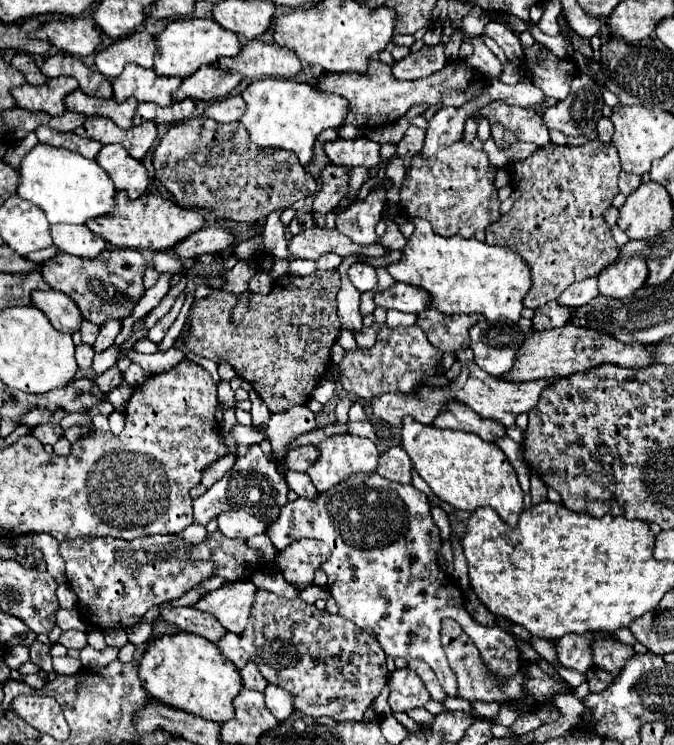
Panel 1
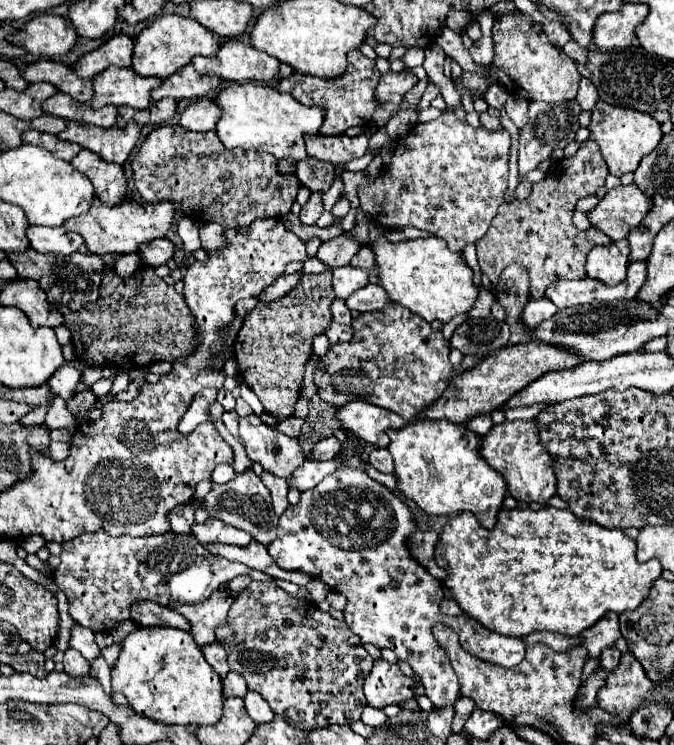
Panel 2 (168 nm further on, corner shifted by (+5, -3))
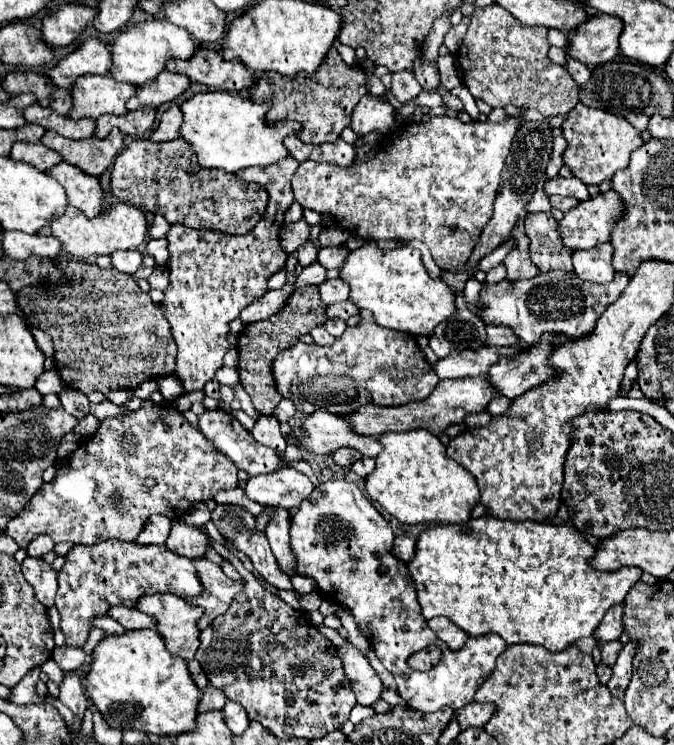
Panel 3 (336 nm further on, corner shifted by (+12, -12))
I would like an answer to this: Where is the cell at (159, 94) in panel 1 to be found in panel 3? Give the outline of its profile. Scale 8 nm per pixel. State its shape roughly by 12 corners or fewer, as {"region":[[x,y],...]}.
{"region":[[108,74],[76,80],[74,120],[124,116],[136,86]]}

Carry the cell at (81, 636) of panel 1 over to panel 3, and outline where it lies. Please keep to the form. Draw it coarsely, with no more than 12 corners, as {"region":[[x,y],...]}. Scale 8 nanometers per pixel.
{"region":[[80,672],[64,674],[58,700],[84,716],[86,696]]}

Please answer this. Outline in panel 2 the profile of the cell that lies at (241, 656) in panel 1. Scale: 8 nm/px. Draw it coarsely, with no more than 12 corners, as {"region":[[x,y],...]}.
{"region":[[219,643],[201,647],[207,663],[223,677],[229,673],[227,655]]}

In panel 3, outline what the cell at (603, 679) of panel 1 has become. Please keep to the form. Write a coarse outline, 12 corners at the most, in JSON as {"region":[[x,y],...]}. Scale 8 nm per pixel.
{"region":[[622,642],[602,646],[602,662],[612,666],[616,662]]}

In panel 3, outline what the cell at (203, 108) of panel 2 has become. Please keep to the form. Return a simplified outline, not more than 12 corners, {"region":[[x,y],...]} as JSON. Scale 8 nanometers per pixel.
{"region":[[170,106],[150,140],[180,138],[180,108]]}

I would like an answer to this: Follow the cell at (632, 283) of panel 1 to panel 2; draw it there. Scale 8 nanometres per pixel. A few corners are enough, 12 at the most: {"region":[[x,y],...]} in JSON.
{"region":[[627,239],[593,247],[587,275],[621,283],[627,275]]}

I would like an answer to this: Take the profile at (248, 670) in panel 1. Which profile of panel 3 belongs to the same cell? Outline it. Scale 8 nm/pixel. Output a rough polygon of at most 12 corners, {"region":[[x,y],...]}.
{"region":[[208,686],[200,698],[200,712],[222,710],[228,698]]}

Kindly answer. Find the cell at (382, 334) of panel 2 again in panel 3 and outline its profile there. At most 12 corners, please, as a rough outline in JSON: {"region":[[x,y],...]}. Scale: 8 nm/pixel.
{"region":[[362,312],[332,346],[274,360],[300,412],[424,400],[440,378],[410,332]]}

